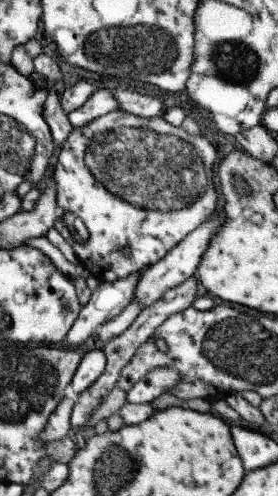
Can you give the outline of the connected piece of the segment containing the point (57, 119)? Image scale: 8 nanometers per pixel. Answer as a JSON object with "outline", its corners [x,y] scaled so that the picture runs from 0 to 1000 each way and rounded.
{"outline":[[[165,167],[162,183],[169,185],[169,194],[151,222],[155,242],[169,248],[191,286],[219,292],[248,266],[255,266],[259,254],[248,250],[248,242],[241,242],[241,228],[219,222],[212,210],[216,192],[205,190],[191,167]]]}

